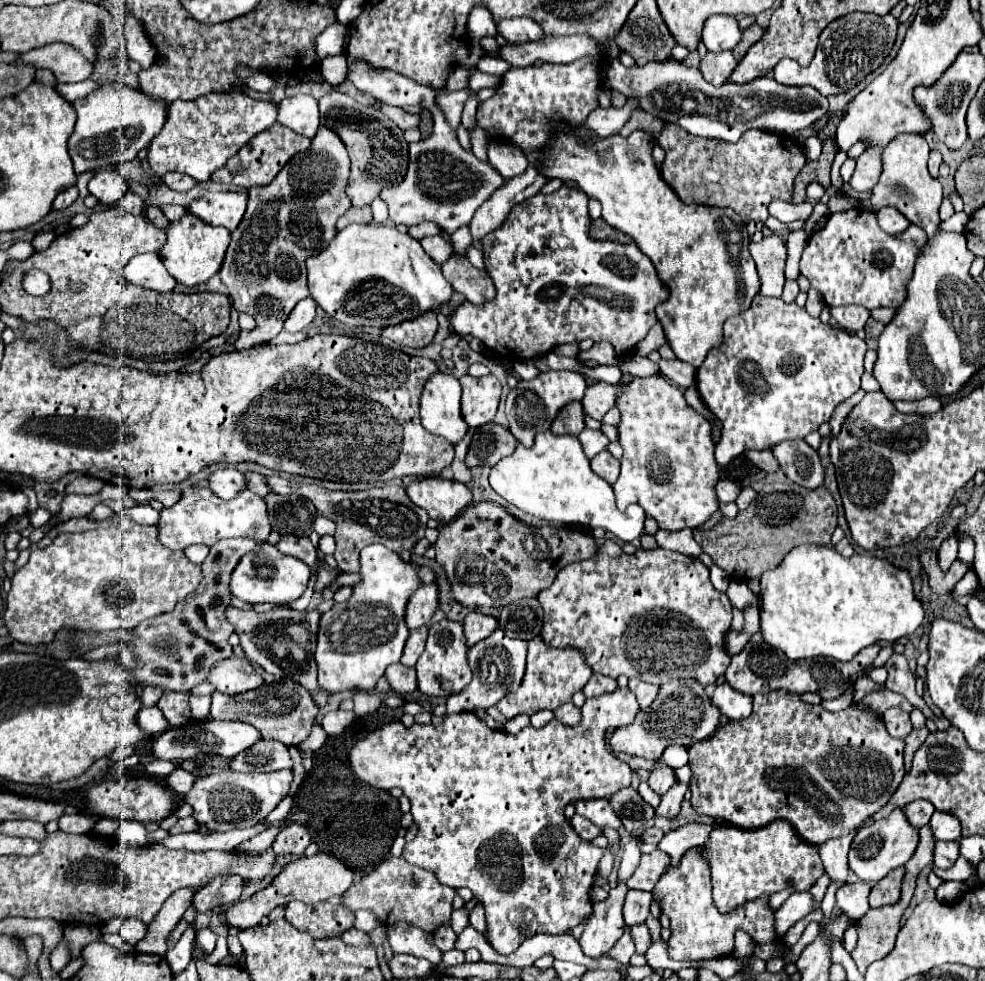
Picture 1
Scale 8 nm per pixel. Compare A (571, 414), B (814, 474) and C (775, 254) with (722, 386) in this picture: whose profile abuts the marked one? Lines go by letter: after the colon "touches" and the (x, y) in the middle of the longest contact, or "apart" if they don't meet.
A: apart
B: touches (786, 440)
C: touches (769, 296)

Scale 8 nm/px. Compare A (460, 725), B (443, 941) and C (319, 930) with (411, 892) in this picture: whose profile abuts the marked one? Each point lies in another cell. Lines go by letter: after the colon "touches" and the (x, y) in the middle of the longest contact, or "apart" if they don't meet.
A: touches (429, 871)
B: touches (440, 925)
C: touches (347, 907)

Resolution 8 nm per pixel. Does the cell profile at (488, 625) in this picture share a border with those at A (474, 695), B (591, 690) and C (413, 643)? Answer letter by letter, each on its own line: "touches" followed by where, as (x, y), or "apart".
A: touches (483, 638)
B: apart
C: apart

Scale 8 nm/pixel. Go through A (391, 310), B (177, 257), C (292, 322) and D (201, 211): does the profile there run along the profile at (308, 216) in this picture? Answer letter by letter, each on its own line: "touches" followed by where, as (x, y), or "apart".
A: touches (311, 256)
B: touches (225, 253)
C: touches (292, 309)
D: touches (245, 210)

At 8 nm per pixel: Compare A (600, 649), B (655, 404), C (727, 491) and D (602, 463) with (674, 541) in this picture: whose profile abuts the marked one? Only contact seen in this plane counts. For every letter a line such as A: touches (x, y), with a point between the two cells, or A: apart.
A: touches (677, 551)
B: touches (676, 529)
C: apart
D: apart

